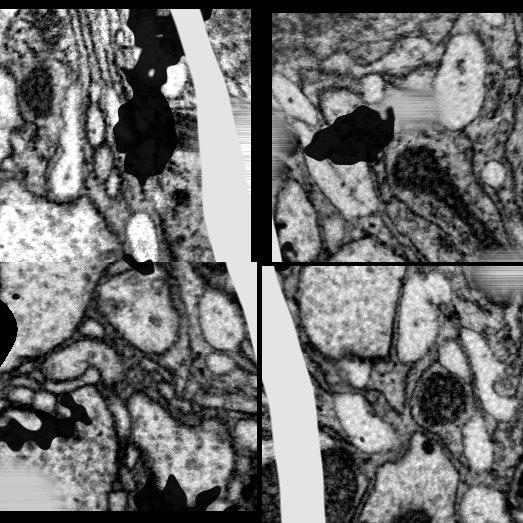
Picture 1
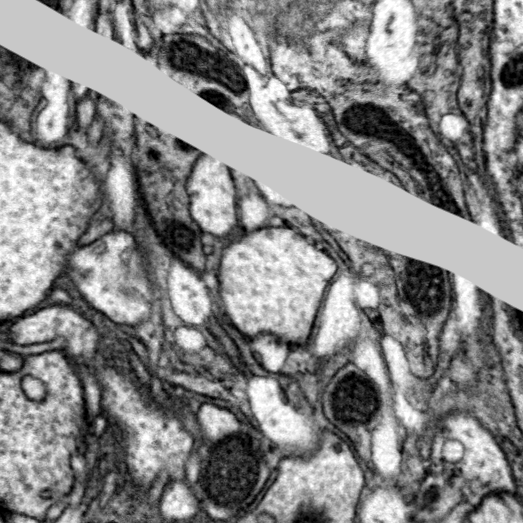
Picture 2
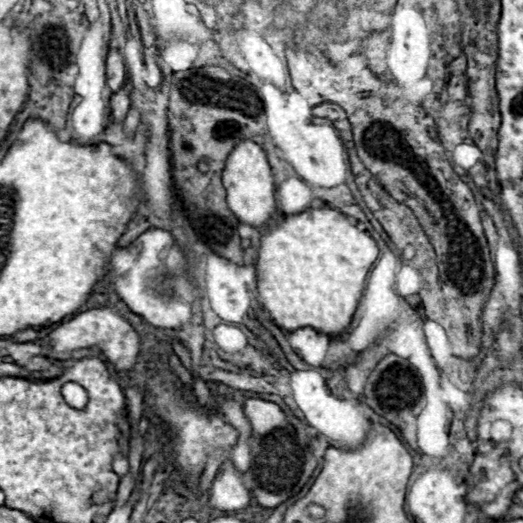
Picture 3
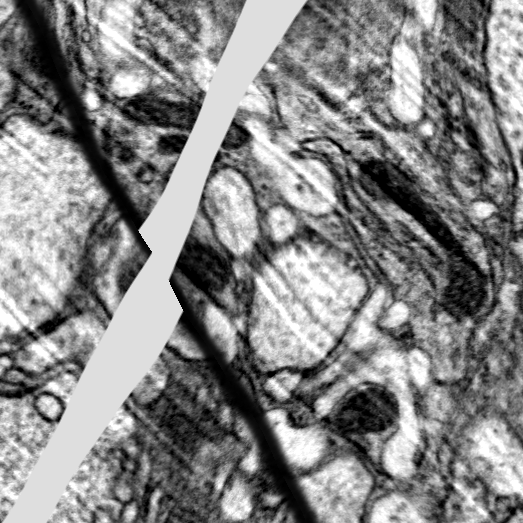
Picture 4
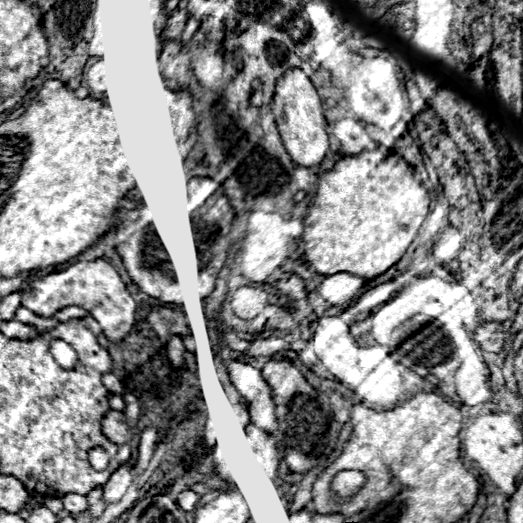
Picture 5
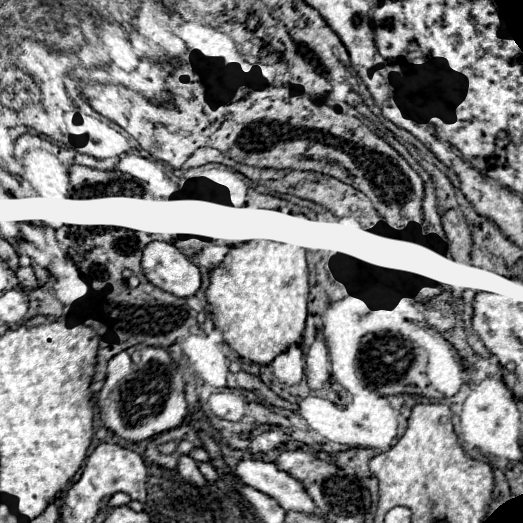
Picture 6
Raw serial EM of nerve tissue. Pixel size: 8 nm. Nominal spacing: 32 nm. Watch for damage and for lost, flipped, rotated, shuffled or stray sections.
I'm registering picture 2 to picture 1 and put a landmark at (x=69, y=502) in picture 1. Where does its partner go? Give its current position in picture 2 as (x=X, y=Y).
(x=31, y=461)

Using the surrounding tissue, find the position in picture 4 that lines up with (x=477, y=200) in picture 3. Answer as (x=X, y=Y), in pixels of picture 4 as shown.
(x=489, y=246)

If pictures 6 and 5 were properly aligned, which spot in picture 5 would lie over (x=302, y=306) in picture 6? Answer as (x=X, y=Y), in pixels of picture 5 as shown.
(x=395, y=254)

